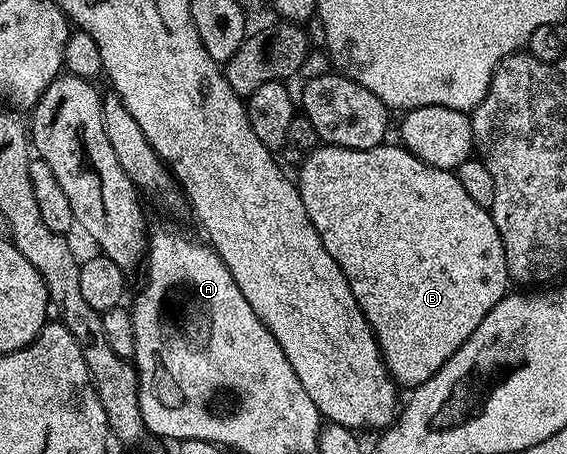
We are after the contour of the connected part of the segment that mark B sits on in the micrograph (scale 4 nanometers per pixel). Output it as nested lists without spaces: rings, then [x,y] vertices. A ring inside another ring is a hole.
[[[320,144],[315,147],[312,154],[306,155],[298,163],[299,178],[297,185],[301,204],[305,204],[305,212],[309,212],[309,220],[313,220],[313,228],[317,228],[317,236],[321,236],[321,244],[325,244],[325,252],[337,260],[341,272],[345,272],[345,280],[349,280],[349,288],[370,324],[371,331],[375,333],[375,339],[379,350],[383,353],[383,363],[387,365],[387,373],[400,387],[414,388],[425,384],[429,376],[433,376],[473,336],[477,324],[489,316],[489,312],[499,301],[504,298],[509,290],[509,275],[507,273],[507,261],[505,260],[505,248],[501,244],[501,236],[497,232],[497,224],[493,224],[491,211],[481,208],[461,188],[461,180],[457,180],[454,172],[433,168],[425,164],[417,156],[413,156],[402,144],[384,144],[374,146],[368,150],[354,150],[353,148],[341,148],[340,146],[328,146]]]

